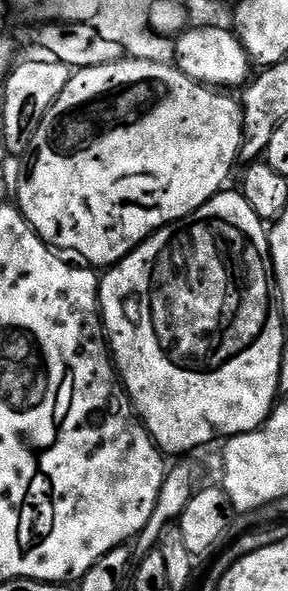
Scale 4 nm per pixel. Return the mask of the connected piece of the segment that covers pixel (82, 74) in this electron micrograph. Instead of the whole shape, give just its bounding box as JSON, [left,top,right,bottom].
[17,57,245,269]

